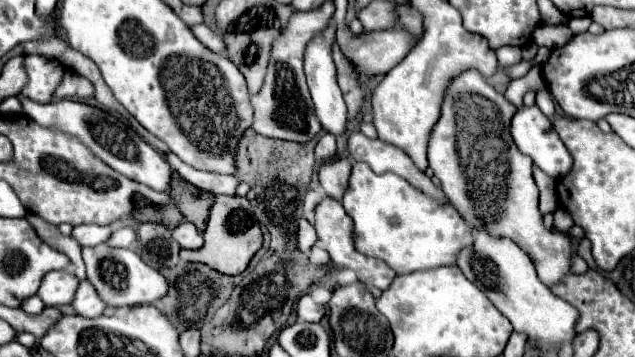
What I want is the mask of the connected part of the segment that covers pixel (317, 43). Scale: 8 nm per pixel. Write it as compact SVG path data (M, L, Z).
M330 24L324 34L318 34L306 48L306 62L304 62L304 70L306 70L306 78L308 78L308 86L310 86L310 94L316 106L316 118L322 124L322 128L326 132L330 132L332 136L340 136L346 132L346 104L342 98L342 92L338 88L336 82L336 66L332 62L330 56L330 48L334 44L334 24Z

